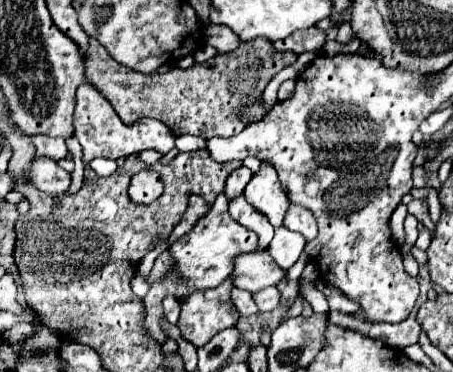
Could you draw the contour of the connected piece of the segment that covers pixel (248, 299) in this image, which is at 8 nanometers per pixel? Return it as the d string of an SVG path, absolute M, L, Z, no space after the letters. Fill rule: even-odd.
M235 287L235 289L231 291L231 299L233 299L235 307L239 309L241 317L249 317L249 315L259 313L259 307L255 305L255 299L253 299L253 295L251 295L249 291L243 291L243 289L237 289L237 287Z

